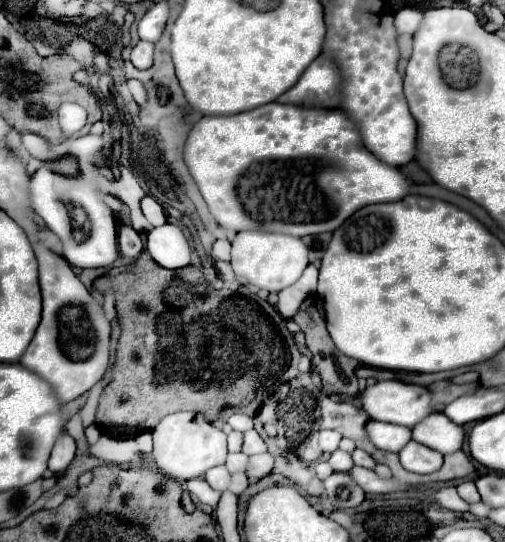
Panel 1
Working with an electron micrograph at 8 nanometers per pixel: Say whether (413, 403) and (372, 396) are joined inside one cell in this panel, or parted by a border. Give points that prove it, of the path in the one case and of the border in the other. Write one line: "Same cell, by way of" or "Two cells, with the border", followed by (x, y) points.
Same cell, by way of (414, 405)

